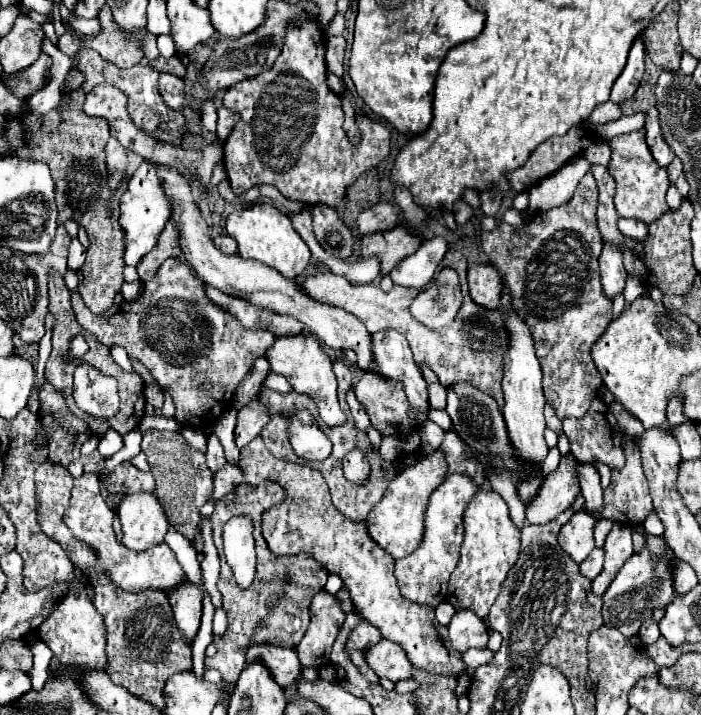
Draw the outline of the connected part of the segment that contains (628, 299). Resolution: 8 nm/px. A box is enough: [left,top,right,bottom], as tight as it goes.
[623,276,645,304]

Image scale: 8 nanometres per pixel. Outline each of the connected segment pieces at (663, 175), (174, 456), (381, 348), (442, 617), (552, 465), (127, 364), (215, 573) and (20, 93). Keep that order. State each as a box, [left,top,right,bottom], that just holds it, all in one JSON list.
[[607,128,669,224],[141,430,213,540],[373,330,429,414],[435,602,457,626],[543,448,561,476],[110,346,135,374],[201,517,221,608],[3,54,51,100]]

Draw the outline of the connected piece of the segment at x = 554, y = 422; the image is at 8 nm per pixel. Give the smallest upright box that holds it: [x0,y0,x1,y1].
[544,404,563,434]

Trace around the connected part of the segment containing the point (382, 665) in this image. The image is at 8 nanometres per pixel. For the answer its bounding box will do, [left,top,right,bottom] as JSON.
[367,638,413,682]

